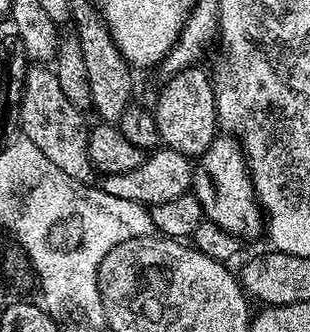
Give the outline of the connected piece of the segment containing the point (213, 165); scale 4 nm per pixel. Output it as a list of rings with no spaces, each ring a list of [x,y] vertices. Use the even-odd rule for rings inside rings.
[[[217,136],[208,150],[200,154],[192,175],[192,184],[207,220],[218,223],[218,227],[241,239],[256,237],[259,233],[261,236],[266,222],[256,202],[256,192],[252,189],[252,176],[248,173],[244,151],[231,136]]]

